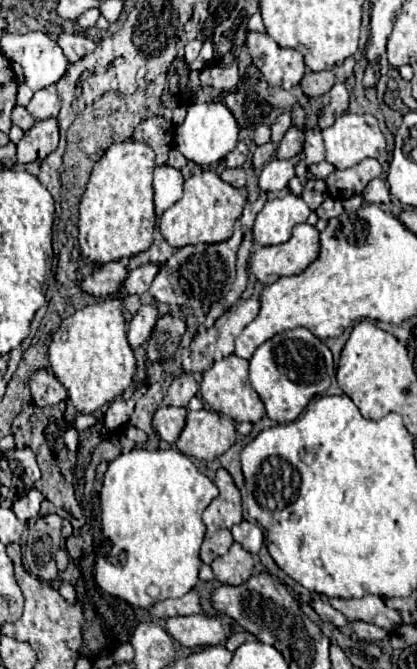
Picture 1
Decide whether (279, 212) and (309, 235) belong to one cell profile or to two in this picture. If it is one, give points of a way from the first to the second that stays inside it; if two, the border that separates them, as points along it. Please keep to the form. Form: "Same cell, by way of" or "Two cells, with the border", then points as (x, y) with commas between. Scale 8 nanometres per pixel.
Two cells, with the border (255, 246), (270, 246), (284, 244), (285, 242), (289, 241), (289, 238), (291, 238), (293, 228), (297, 226), (297, 224), (307, 223)

